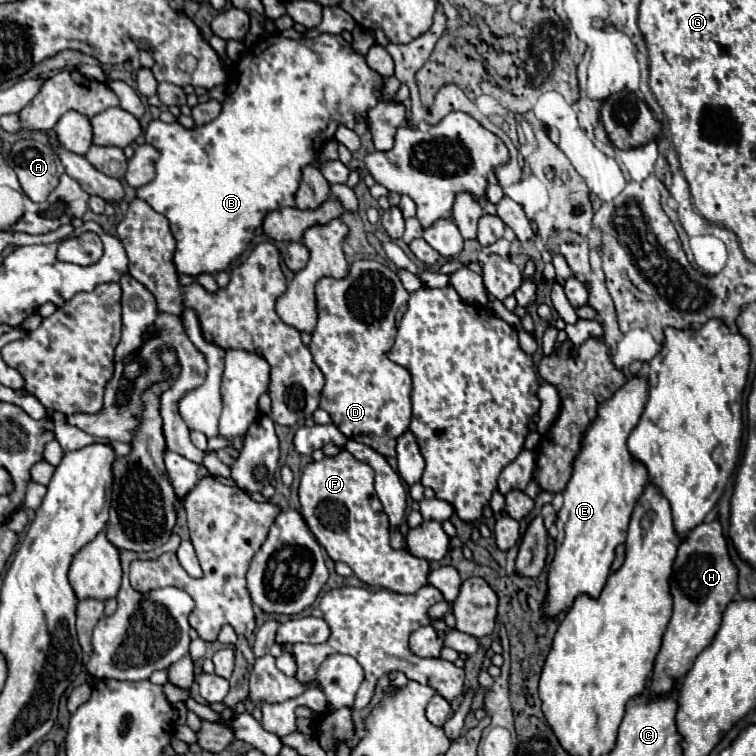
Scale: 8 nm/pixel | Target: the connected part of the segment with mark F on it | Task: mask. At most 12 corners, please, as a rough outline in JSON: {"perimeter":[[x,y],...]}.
{"perimeter":[[307,464],[301,516],[365,584],[413,594],[429,562],[389,546],[373,468]]}

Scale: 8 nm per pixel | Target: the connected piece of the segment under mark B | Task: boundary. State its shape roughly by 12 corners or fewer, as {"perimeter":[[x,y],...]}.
{"perimeter":[[273,34],[223,110],[153,120],[141,186],[179,276],[227,270],[295,208],[383,76],[341,36]]}

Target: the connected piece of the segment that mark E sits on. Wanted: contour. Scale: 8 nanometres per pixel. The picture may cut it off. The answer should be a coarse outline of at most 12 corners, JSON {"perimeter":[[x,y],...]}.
{"perimeter":[[631,376],[585,432],[555,522],[547,616],[597,598],[647,468]]}

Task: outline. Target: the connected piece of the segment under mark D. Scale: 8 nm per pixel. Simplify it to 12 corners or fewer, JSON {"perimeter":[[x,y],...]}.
{"perimeter":[[375,260],[315,286],[321,408],[395,456],[411,376],[387,358],[409,292]]}

